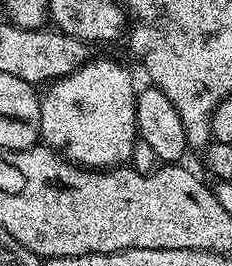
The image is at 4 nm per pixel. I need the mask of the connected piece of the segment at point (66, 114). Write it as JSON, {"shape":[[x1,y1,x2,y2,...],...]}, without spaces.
{"shape":[[105,59,102,63,90,61,72,71,70,75,64,75,63,78,48,84,47,90,41,95,41,139,44,146,53,148,54,151,65,156,70,163,78,164,86,169,108,169,111,167,120,167,130,162,129,158,133,155,133,146,138,146,139,136,137,133,137,118,135,117,135,105,137,104,137,91,133,87,133,79,129,76,129,71,125,67,120,67,117,63]]}

